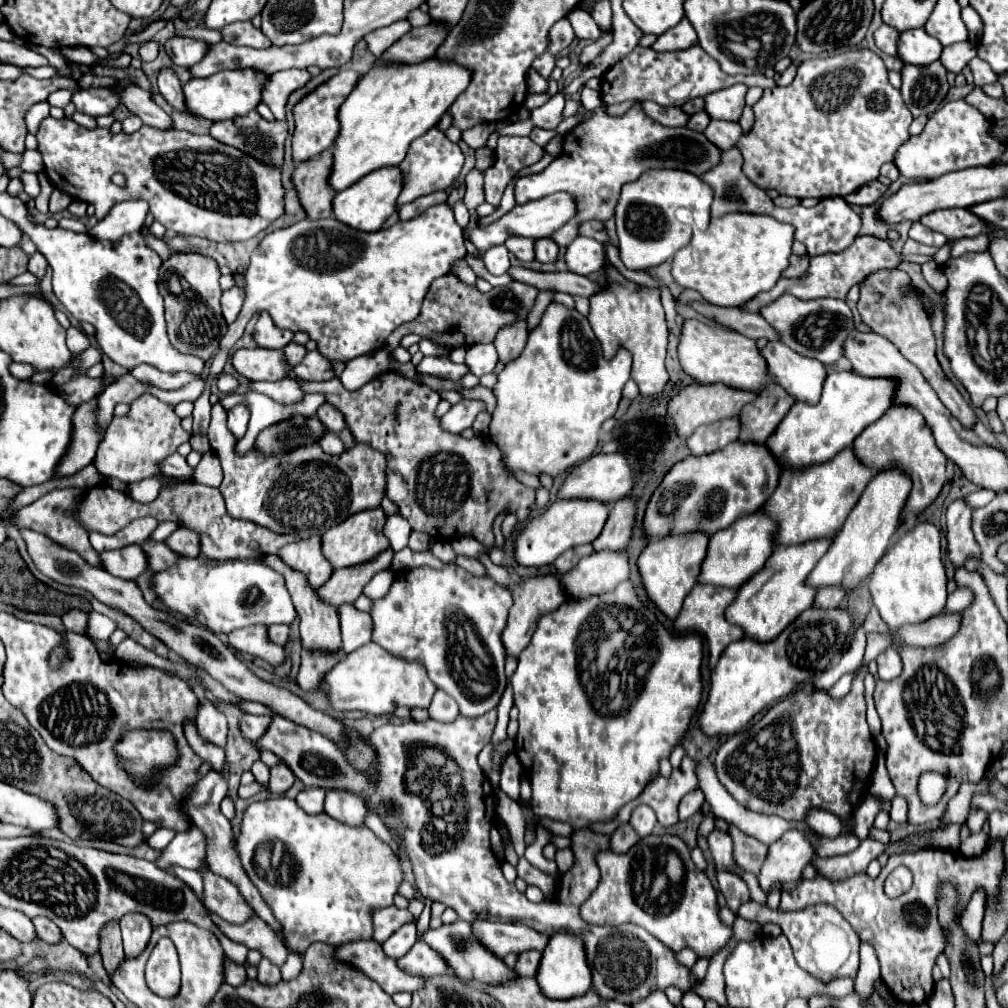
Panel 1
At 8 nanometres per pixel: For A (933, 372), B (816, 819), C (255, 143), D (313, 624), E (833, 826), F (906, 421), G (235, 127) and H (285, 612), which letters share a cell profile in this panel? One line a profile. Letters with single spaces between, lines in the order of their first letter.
A
B E
C G
D
F
H

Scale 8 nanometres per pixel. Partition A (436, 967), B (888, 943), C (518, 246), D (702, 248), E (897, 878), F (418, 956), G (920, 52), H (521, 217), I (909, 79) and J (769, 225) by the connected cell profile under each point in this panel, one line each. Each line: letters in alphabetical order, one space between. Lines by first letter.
A F
B
C
D J
E
G
H
I

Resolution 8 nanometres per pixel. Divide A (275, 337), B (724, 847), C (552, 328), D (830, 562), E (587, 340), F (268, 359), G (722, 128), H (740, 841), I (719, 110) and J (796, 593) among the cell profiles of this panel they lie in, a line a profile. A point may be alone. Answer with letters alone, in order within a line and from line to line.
A
B
C E
D
F
G
H
I
J

